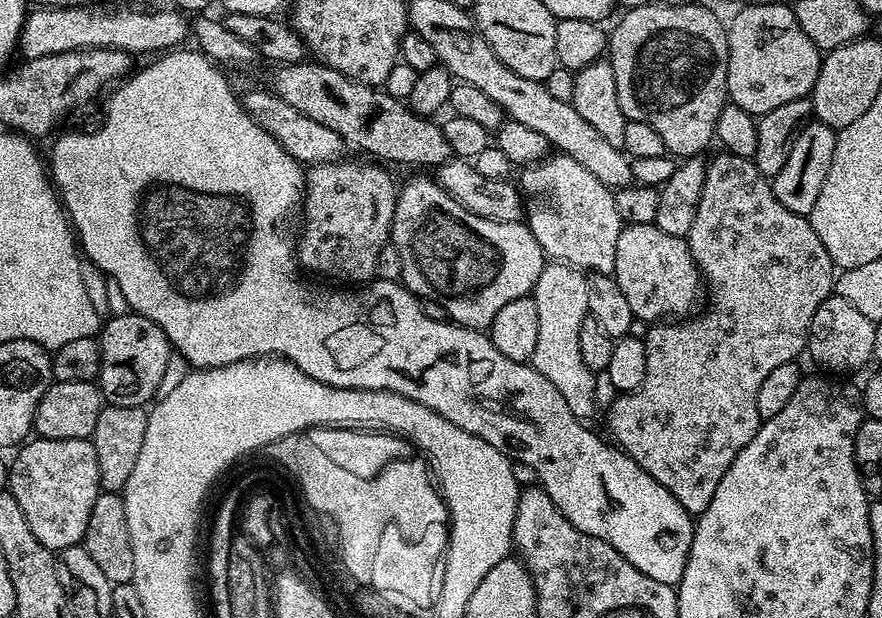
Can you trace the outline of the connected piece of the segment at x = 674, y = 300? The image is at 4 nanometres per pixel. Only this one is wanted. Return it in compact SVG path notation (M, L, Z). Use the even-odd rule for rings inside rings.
M624 224L618 234L614 278L630 302L637 321L664 322L669 318L688 318L700 296L702 277L683 236L666 234L655 224Z

